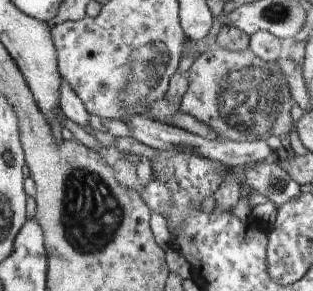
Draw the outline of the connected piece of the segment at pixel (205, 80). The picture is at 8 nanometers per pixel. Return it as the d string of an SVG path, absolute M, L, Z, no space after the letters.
M218 46L206 47L187 73L189 85L180 103L180 111L203 122L227 141L267 141L274 135L280 137L293 130L290 111L295 105L282 72L277 62L260 60L249 48L232 52Z

